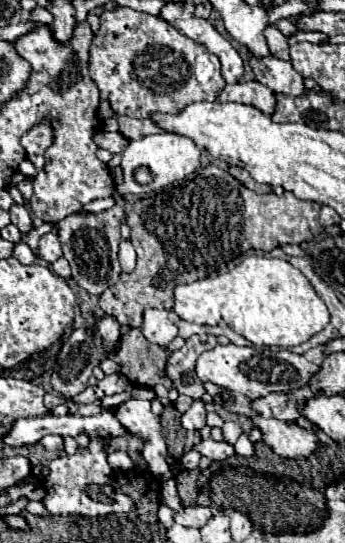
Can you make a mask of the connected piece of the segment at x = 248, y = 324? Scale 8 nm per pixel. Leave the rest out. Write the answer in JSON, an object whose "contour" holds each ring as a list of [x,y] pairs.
{"contour":[[[249,255],[223,275],[181,284],[174,289],[174,302],[173,311],[181,319],[199,325],[217,325],[223,321],[253,345],[293,347],[329,323],[329,311],[307,277],[289,261],[273,257]]]}

